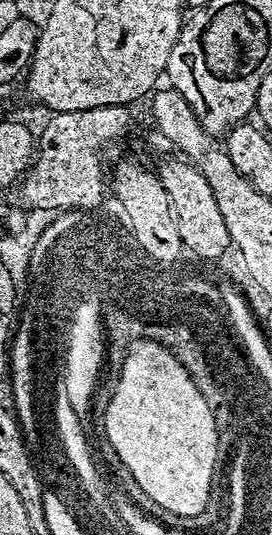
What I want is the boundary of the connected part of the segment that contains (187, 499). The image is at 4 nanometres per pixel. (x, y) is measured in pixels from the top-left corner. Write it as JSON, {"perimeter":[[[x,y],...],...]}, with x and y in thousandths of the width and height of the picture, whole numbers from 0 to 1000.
{"perimeter":[[[489,634],[467,647],[452,679],[430,686],[430,697],[438,710],[408,731],[393,778],[379,783],[379,806],[426,854],[456,865],[449,871],[482,888],[493,908],[511,908],[592,953],[662,963],[673,970],[739,961],[776,933],[776,895],[783,903],[794,871],[809,864],[801,806],[754,744],[643,658],[574,636]]]}

